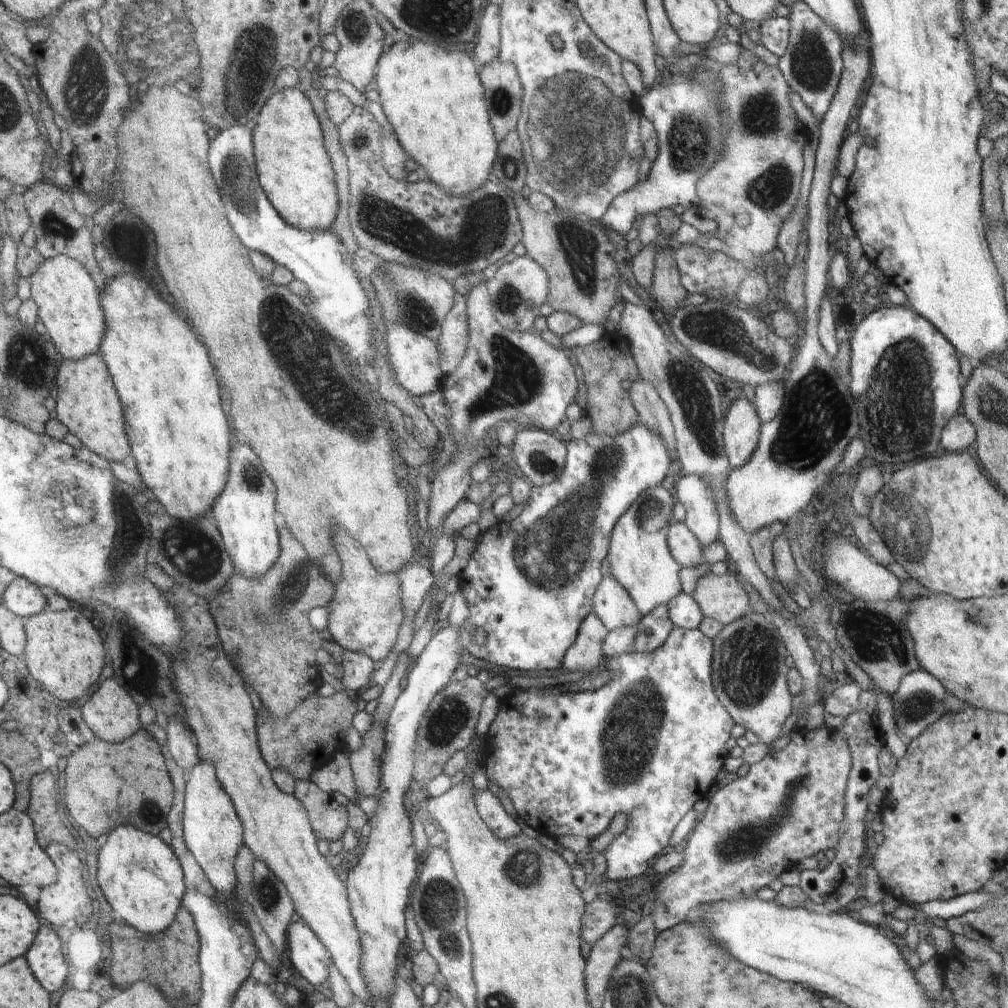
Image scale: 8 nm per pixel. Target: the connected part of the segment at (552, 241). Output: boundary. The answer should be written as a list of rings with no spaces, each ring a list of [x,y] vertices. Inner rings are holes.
[[[512,192],[514,202],[518,204],[518,218],[521,220],[521,227],[524,228],[522,245],[526,249],[527,255],[540,263],[545,268],[549,281],[549,300],[547,304],[552,306],[554,311],[566,310],[574,314],[582,325],[604,324],[608,318],[614,302],[616,302],[616,290],[618,290],[618,268],[614,262],[614,252],[616,248],[610,244],[606,230],[598,224],[598,221],[586,220],[572,210],[557,209],[553,212],[537,212],[527,198],[520,192]]]

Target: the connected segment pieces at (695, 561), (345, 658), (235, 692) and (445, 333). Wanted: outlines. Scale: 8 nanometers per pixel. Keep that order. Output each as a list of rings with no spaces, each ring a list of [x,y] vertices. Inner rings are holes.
[[[676,521],[670,526],[669,551],[682,568],[696,568],[704,562],[700,542],[684,522]]]
[[[346,650],[342,654],[341,666],[340,669],[344,670],[342,685],[357,692],[372,685],[373,672],[379,667],[366,654]]]
[[[179,584],[176,592],[170,594],[170,602],[176,606],[178,614],[182,614],[182,622],[190,640],[190,656],[186,662],[174,661],[178,676],[174,680],[188,712],[188,724],[197,736],[201,760],[216,764],[218,778],[234,800],[237,815],[245,826],[246,848],[254,852],[254,857],[258,854],[264,858],[266,866],[272,868],[276,878],[284,884],[286,894],[292,898],[296,918],[317,934],[317,938],[329,950],[332,965],[348,982],[353,996],[360,998],[369,1007],[372,994],[362,975],[361,934],[346,900],[346,888],[338,880],[328,860],[318,852],[316,832],[313,831],[312,822],[308,822],[305,806],[294,796],[286,796],[278,790],[273,776],[270,776],[270,767],[260,756],[254,724],[256,712],[239,672],[224,676],[204,656],[200,642],[208,640],[210,636],[196,626],[208,624],[208,630],[219,629],[212,615],[211,602],[196,594],[190,586]]]
[[[457,295],[457,302],[442,322],[441,338],[438,350],[442,350],[442,371],[446,375],[454,374],[462,356],[466,352],[467,303],[466,295]]]

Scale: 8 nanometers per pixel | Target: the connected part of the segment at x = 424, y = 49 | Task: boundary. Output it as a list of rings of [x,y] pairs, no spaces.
[[[406,38],[388,47],[386,54],[381,55],[374,88],[380,95],[379,104],[396,132],[400,146],[413,160],[422,177],[452,196],[468,196],[485,185],[490,168],[497,161],[500,144],[490,126],[482,82],[466,52],[452,48],[446,50],[436,44]]]

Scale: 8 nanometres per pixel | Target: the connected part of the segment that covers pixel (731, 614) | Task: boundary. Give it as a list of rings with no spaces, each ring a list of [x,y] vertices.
[[[710,572],[700,577],[691,598],[698,604],[703,617],[728,625],[748,614],[746,590],[734,576],[716,576]]]

